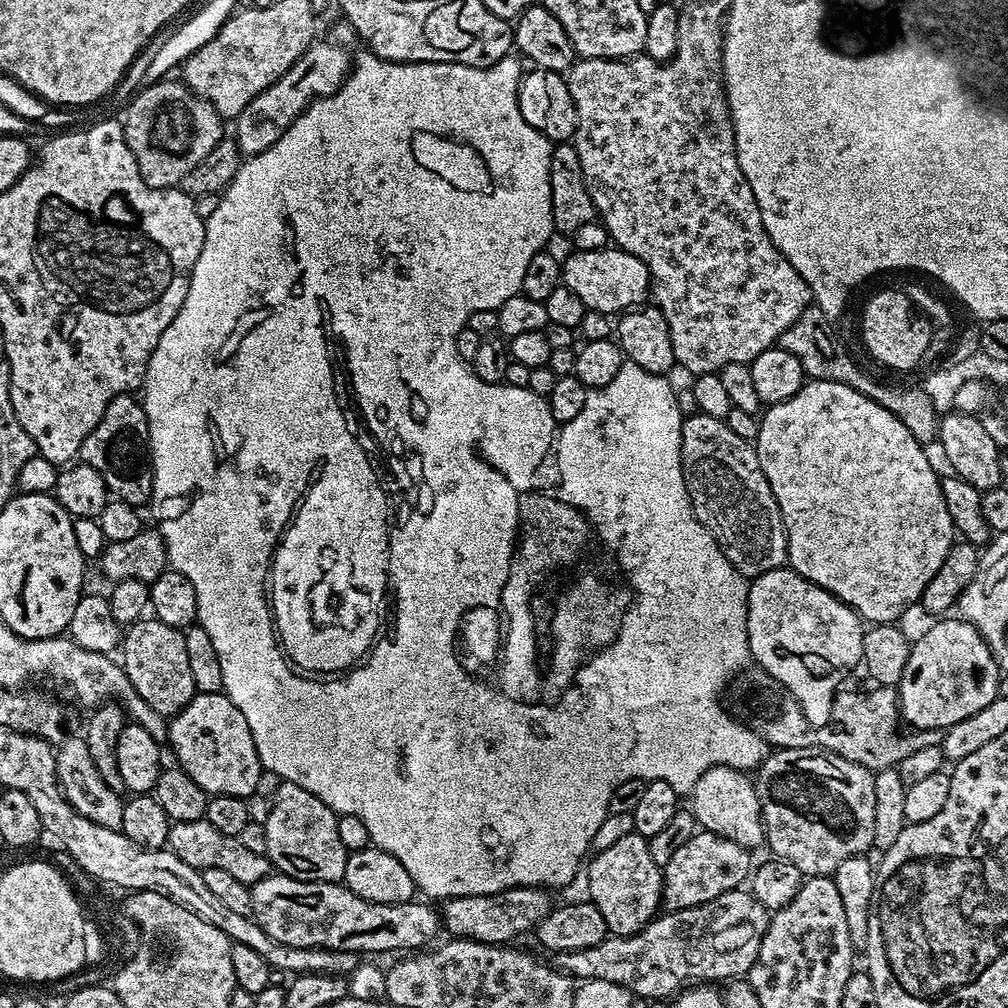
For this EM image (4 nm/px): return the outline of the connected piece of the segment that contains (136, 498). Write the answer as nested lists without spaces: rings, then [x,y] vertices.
[[[132,394],[113,398],[98,426],[86,434],[79,459],[102,474],[113,497],[127,504],[147,505],[152,498],[152,449],[148,447],[148,419],[143,403]]]

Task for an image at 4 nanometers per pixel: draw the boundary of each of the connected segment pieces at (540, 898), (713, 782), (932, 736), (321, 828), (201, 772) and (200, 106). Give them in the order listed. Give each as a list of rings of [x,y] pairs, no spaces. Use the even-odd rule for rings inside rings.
[[[505,888],[503,892],[485,892],[483,894],[461,894],[447,897],[443,901],[444,905],[439,905],[440,923],[445,933],[452,938],[462,940],[476,940],[480,944],[499,944],[508,946],[513,943],[515,936],[520,936],[523,932],[531,933],[533,928],[539,924],[546,914],[551,912],[554,901],[547,896],[547,891],[535,888]]]
[[[714,766],[710,770],[706,770],[706,774],[702,774],[702,778],[698,778],[698,782],[690,793],[690,799],[692,799],[690,811],[696,817],[696,823],[703,831],[718,834],[730,842],[738,842],[738,846],[749,850],[765,847],[764,819],[760,809],[760,799],[756,793],[753,777],[747,771],[726,766]]]
[[[872,686],[869,692],[847,692],[841,690],[832,697],[831,751],[855,764],[861,764],[878,773],[883,768],[896,768],[902,758],[922,750],[922,746],[943,745],[944,732],[938,728],[921,728],[919,730],[902,729],[900,714],[900,697],[892,686]]]
[[[280,782],[276,788],[276,801],[268,812],[268,820],[263,821],[266,830],[266,850],[273,869],[277,873],[293,876],[295,880],[317,880],[323,884],[341,883],[346,874],[348,851],[342,846],[342,838],[338,838],[338,816],[330,806],[326,806],[310,790],[302,790],[302,786]]]
[[[223,691],[197,692],[182,711],[168,720],[168,743],[176,755],[175,763],[190,774],[202,790],[213,796],[242,796],[251,797],[251,792],[260,784],[260,768],[262,769],[262,752],[254,746],[254,734],[250,730],[250,722]]]
[[[163,78],[154,84],[141,87],[127,101],[128,109],[125,110],[124,116],[122,115],[126,146],[130,146],[130,154],[134,154],[134,162],[138,162],[138,170],[146,186],[155,188],[179,186],[182,178],[186,178],[186,174],[190,174],[190,170],[194,170],[194,166],[198,166],[198,162],[202,162],[202,158],[206,158],[206,154],[210,154],[210,150],[214,150],[214,146],[222,139],[222,118],[216,113],[213,104],[197,96],[179,79],[172,79]]]

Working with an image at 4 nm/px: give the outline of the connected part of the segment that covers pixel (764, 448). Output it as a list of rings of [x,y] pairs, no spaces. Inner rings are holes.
[[[809,379],[800,387],[798,394],[794,394],[786,402],[771,405],[763,413],[754,447],[758,462],[762,466],[762,474],[766,474],[766,482],[770,482],[770,490],[774,490],[774,498],[780,507],[782,522],[788,535],[790,567],[802,574],[802,578],[822,586],[830,594],[846,602],[865,622],[891,624],[899,621],[899,616],[911,604],[915,605],[919,601],[922,590],[926,590],[926,582],[934,578],[938,566],[942,566],[946,554],[950,554],[950,546],[954,543],[952,515],[950,510],[946,510],[946,502],[942,498],[941,477],[936,476],[935,470],[932,469],[932,464],[924,453],[927,452],[925,445],[920,444],[918,438],[914,438],[914,434],[910,434],[910,430],[906,430],[906,426],[902,426],[902,422],[898,422],[894,414],[890,414],[890,410],[878,406],[878,402],[866,398],[858,390],[842,382]]]

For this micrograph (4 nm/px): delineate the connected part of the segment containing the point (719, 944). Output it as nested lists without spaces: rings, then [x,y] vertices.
[[[738,887],[732,892],[718,894],[718,898],[702,906],[690,906],[686,910],[677,912],[665,911],[633,936],[609,935],[602,942],[598,942],[598,946],[590,946],[586,950],[555,953],[554,964],[565,976],[576,982],[590,980],[614,982],[618,986],[627,988],[636,998],[640,996],[645,996],[648,1000],[660,1000],[663,996],[672,998],[689,985],[716,982],[712,980],[728,982],[733,978],[747,977],[760,953],[769,919],[768,908],[762,906],[762,902],[758,902],[758,898],[754,898],[751,891]]]

